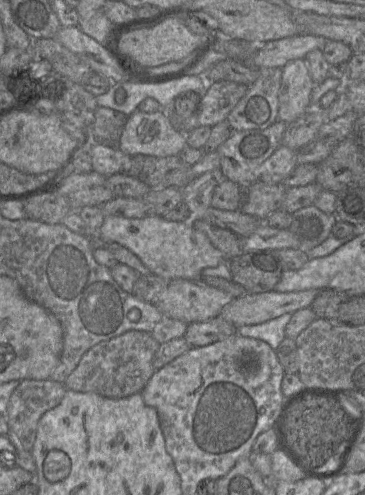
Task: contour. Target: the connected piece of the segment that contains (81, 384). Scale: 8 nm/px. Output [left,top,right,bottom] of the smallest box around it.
[63,331,159,399]

